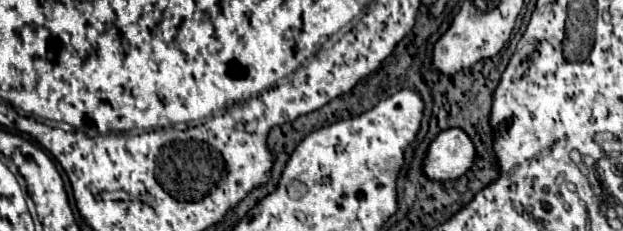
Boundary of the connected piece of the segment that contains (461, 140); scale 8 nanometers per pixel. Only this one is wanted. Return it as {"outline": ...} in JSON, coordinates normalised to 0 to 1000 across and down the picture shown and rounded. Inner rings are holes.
{"outline":[[[742,558],[709,567],[690,628],[681,697],[681,749],[700,784],[742,766],[761,706],[764,645]]]}

